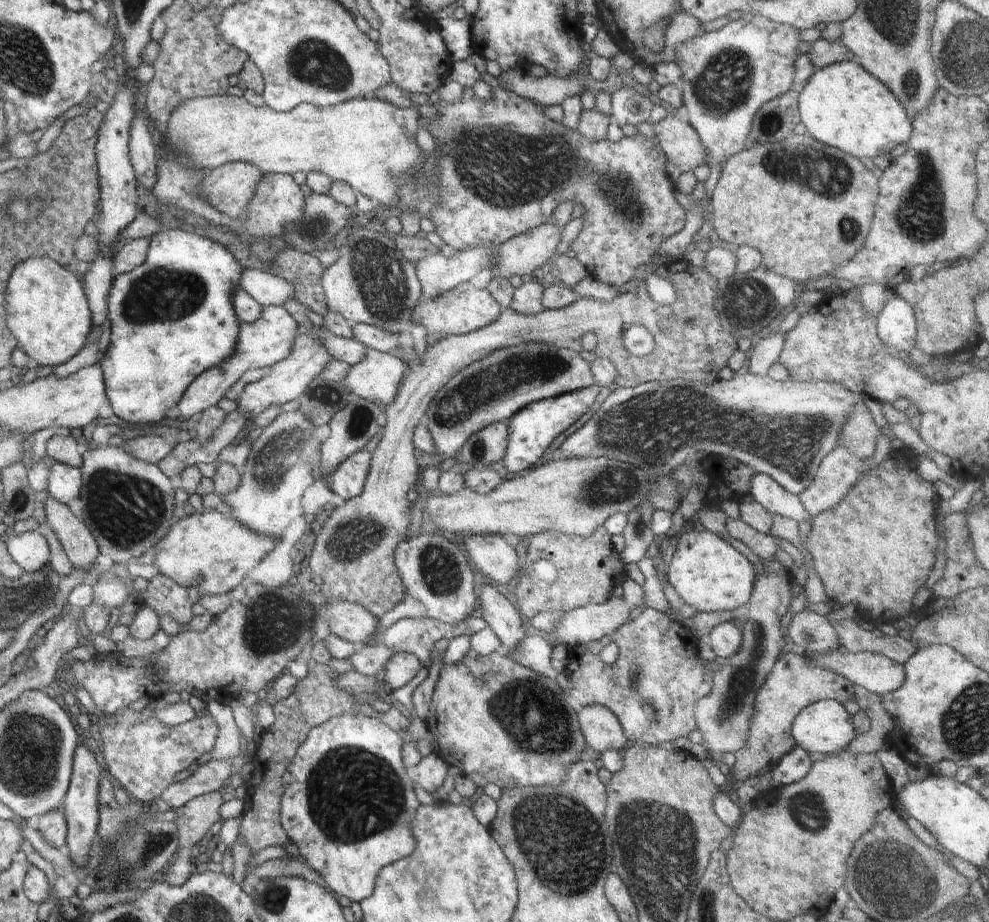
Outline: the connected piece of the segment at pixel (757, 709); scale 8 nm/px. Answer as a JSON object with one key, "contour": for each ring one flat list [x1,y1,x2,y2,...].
{"contour":[[787,648,774,664,774,668,763,686,760,686,756,700,754,700,754,718,751,729,748,730,748,740,741,750,735,753,736,764,730,781,745,782,750,776,759,775,760,770,772,769,792,748,796,742,792,737,792,722,800,710,820,700,838,700,844,705,847,701,854,701,854,684,844,676,814,666,808,655,794,648]]}

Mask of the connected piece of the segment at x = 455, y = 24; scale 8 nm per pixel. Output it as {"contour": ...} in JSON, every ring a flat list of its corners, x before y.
{"contour":[[470,17,457,20,456,18,444,18,437,20,440,35,448,54,455,61,465,61,472,54,470,48]]}

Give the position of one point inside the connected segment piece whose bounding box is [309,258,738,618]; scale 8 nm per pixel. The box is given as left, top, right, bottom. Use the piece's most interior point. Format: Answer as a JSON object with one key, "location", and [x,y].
{"location":[353,555]}

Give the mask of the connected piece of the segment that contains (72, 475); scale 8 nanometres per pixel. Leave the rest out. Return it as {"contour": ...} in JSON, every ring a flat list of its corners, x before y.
{"contour":[[54,462,50,478,48,478,48,488,46,491,56,502,69,504,76,498,81,498,82,489,81,470,62,462]]}

